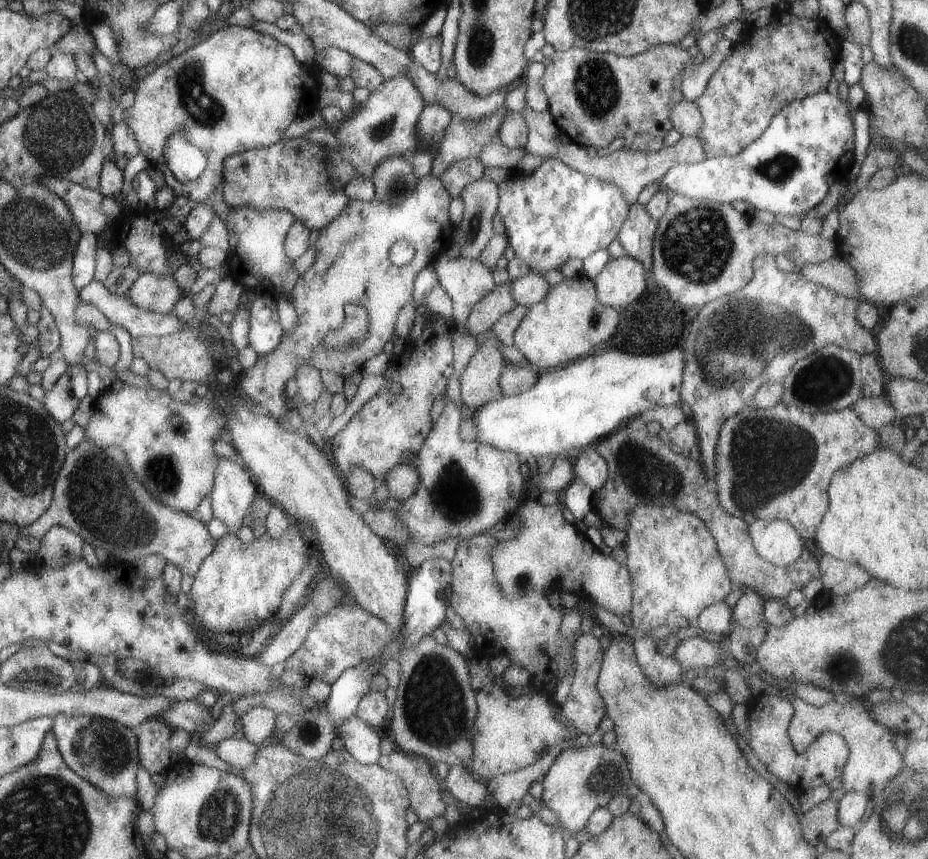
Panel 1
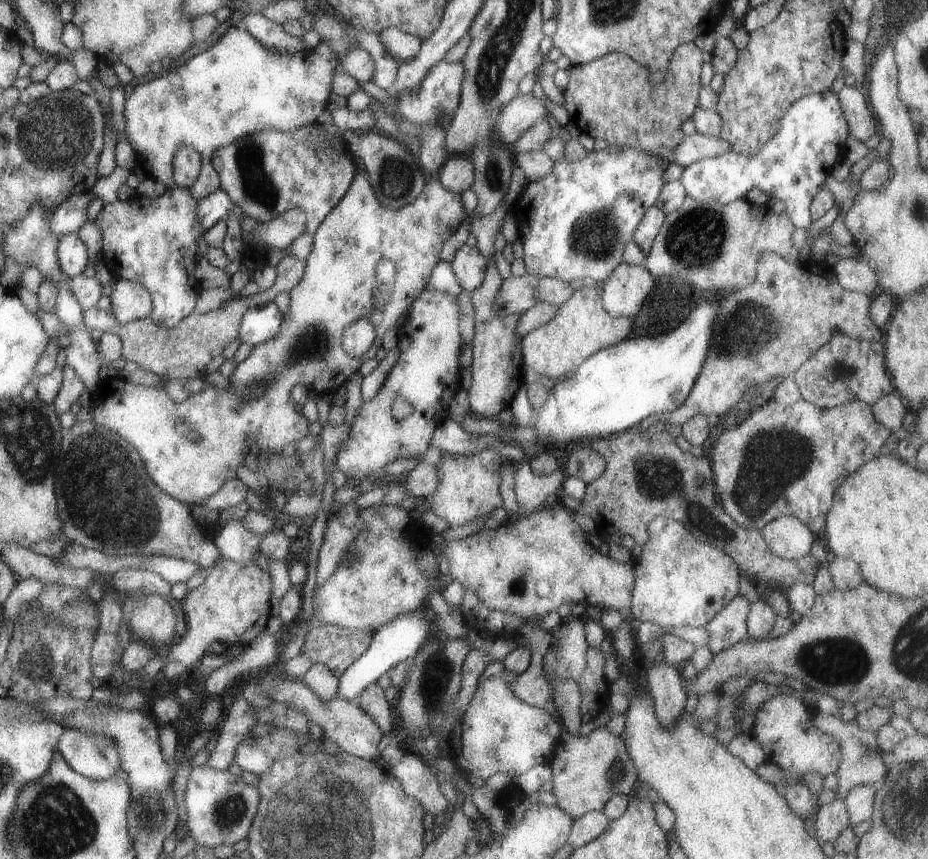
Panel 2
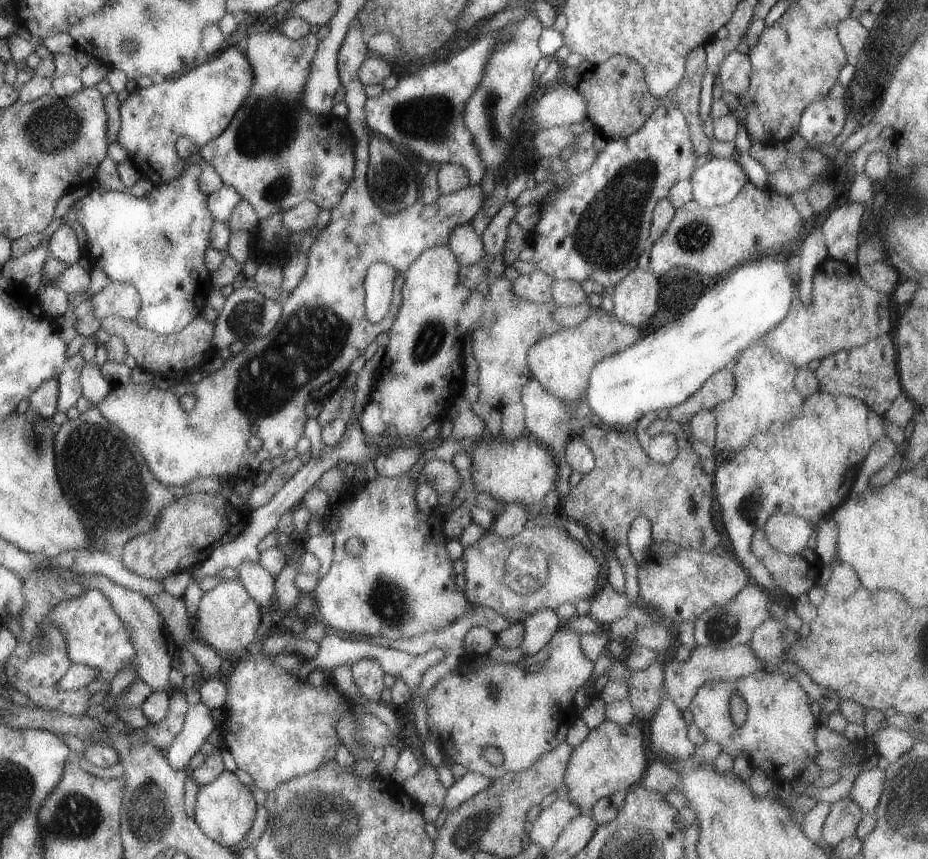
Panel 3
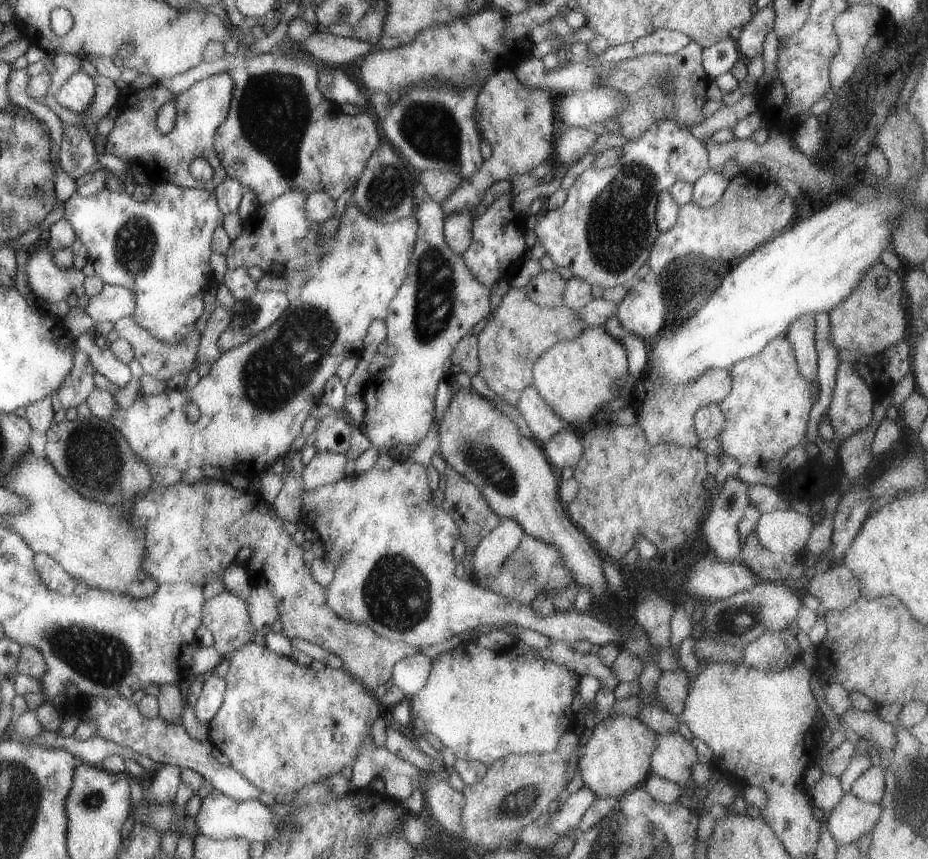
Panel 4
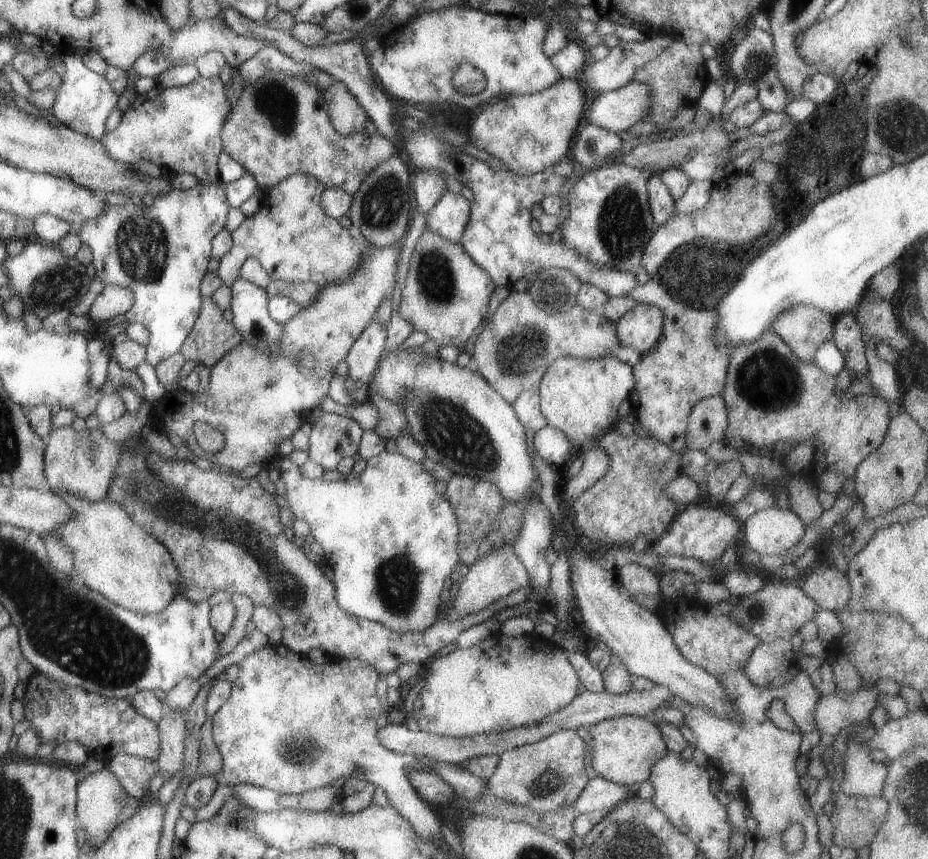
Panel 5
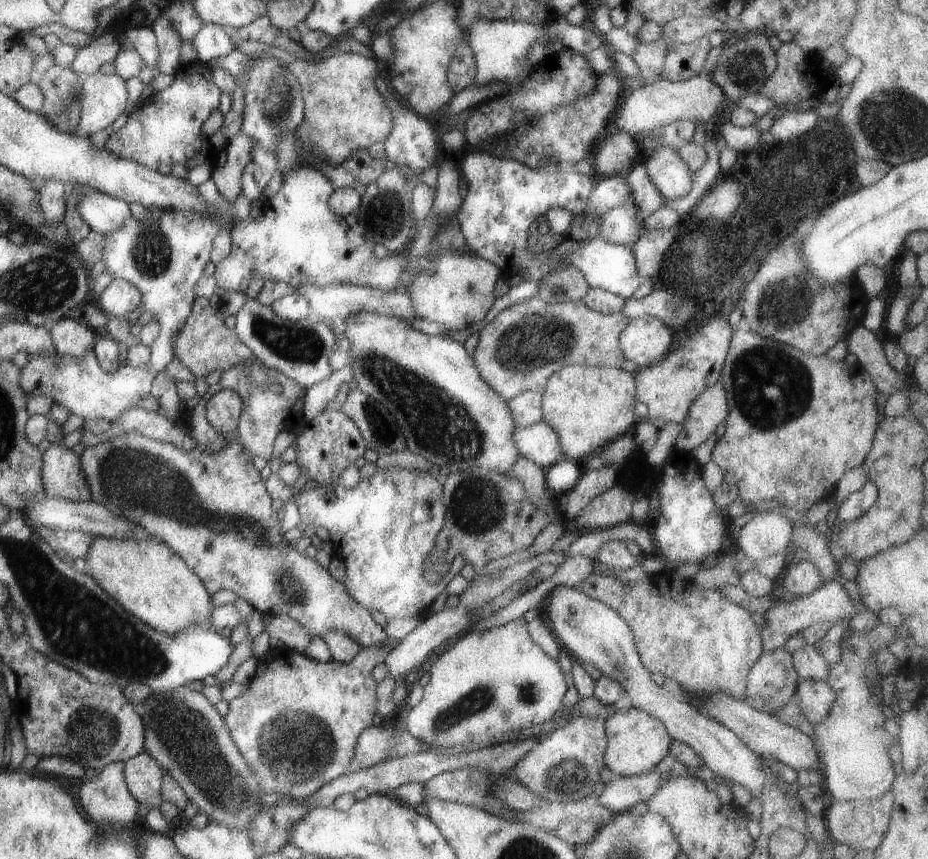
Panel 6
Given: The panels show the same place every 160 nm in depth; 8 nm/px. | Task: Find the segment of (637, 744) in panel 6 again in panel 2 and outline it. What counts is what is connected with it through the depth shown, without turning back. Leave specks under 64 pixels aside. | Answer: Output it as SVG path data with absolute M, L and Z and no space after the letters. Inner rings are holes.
M596 724L587 736L571 736L567 731L561 730L560 740L555 746L550 758L549 768L551 777L547 787L555 796L556 805L567 813L570 817L577 818L587 811L601 811L603 805L613 794L626 795L633 784L637 782L638 776L634 767L634 762L627 754L624 738L619 735L612 735L602 724Z

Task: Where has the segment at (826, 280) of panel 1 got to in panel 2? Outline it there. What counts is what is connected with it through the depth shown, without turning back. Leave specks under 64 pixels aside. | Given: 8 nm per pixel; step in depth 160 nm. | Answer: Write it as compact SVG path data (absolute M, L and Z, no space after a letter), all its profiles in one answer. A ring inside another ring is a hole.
M838 258L838 262L831 266L831 270L835 275L835 282L845 290L857 291L867 296L873 296L877 293L878 284L874 270L871 270L865 261Z

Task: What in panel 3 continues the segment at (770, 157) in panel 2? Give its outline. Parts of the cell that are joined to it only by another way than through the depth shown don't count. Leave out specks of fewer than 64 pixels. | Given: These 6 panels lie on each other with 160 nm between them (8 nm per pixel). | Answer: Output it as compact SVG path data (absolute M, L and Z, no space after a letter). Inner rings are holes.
M825 96L817 102L809 103L803 109L799 122L797 122L796 136L801 137L810 149L818 149L819 145L831 143L839 134L844 125L844 117L844 106L841 98L832 100ZM713 156L696 168L688 181L692 199L704 207L725 205L747 182L737 160L717 159Z

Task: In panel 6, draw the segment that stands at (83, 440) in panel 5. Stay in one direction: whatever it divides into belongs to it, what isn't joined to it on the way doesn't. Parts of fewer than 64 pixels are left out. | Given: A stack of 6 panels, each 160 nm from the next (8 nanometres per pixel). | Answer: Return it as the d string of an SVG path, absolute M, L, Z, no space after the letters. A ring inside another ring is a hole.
M48 444L40 456L40 478L45 495L76 502L91 499L89 484L80 470L79 449Z

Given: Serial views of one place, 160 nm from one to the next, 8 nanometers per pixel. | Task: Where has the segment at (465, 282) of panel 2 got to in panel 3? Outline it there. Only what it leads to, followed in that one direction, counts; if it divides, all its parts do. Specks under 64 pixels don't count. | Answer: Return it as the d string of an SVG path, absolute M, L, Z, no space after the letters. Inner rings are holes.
M469 223L456 226L445 244L454 254L459 267L475 264L483 254L480 236Z

